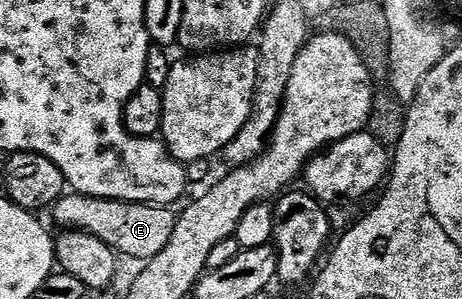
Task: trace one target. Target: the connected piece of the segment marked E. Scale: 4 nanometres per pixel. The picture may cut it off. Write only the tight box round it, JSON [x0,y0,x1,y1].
[50,193,177,261]

